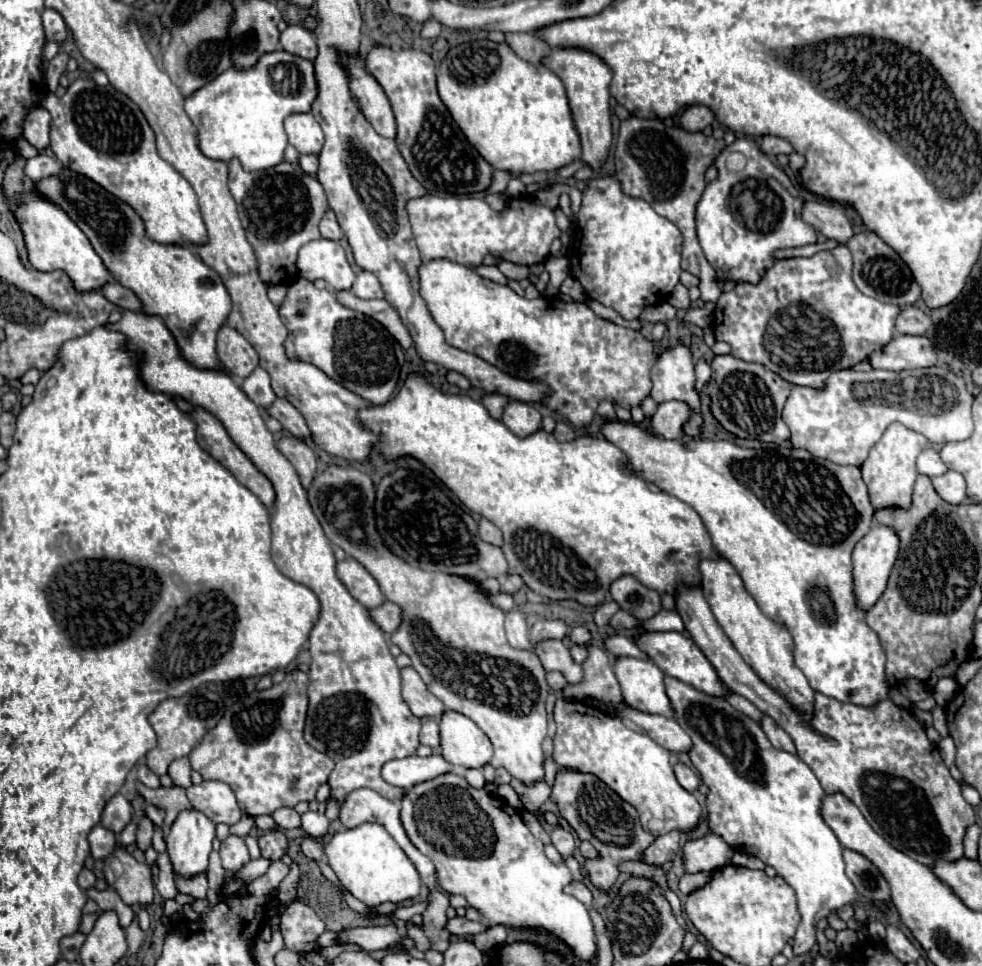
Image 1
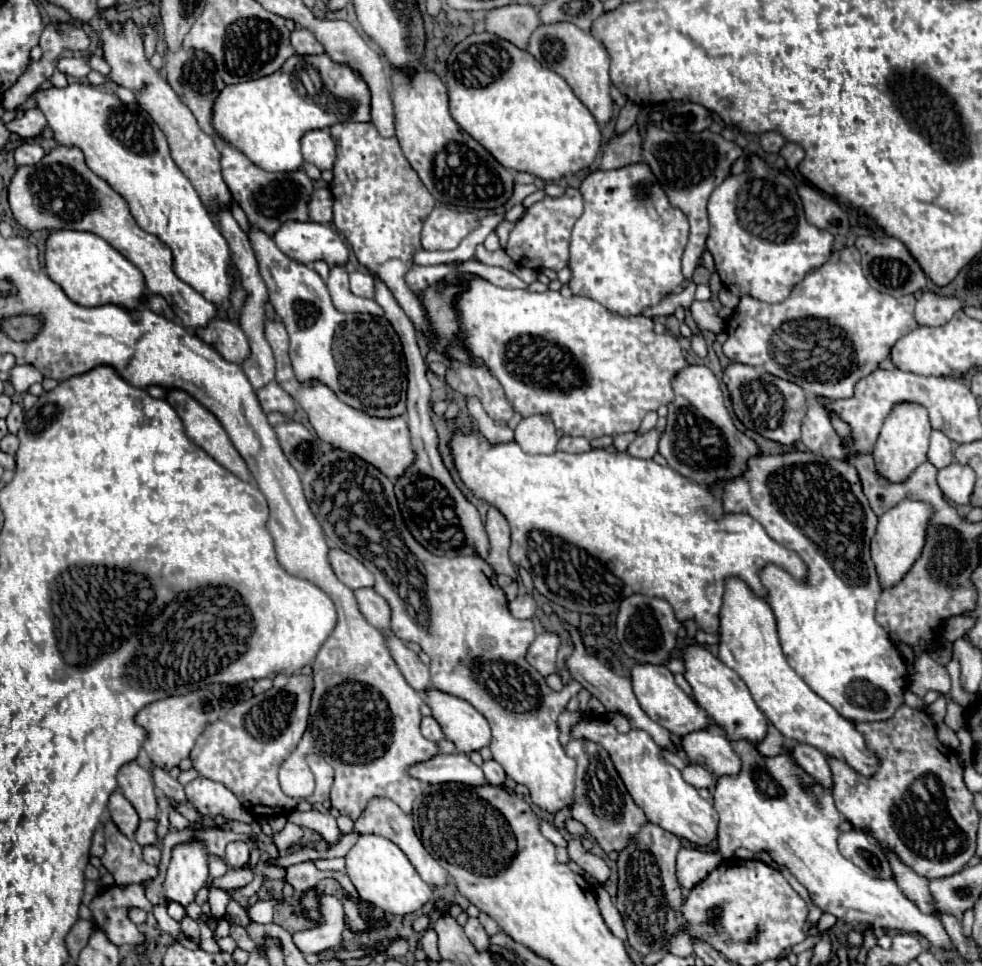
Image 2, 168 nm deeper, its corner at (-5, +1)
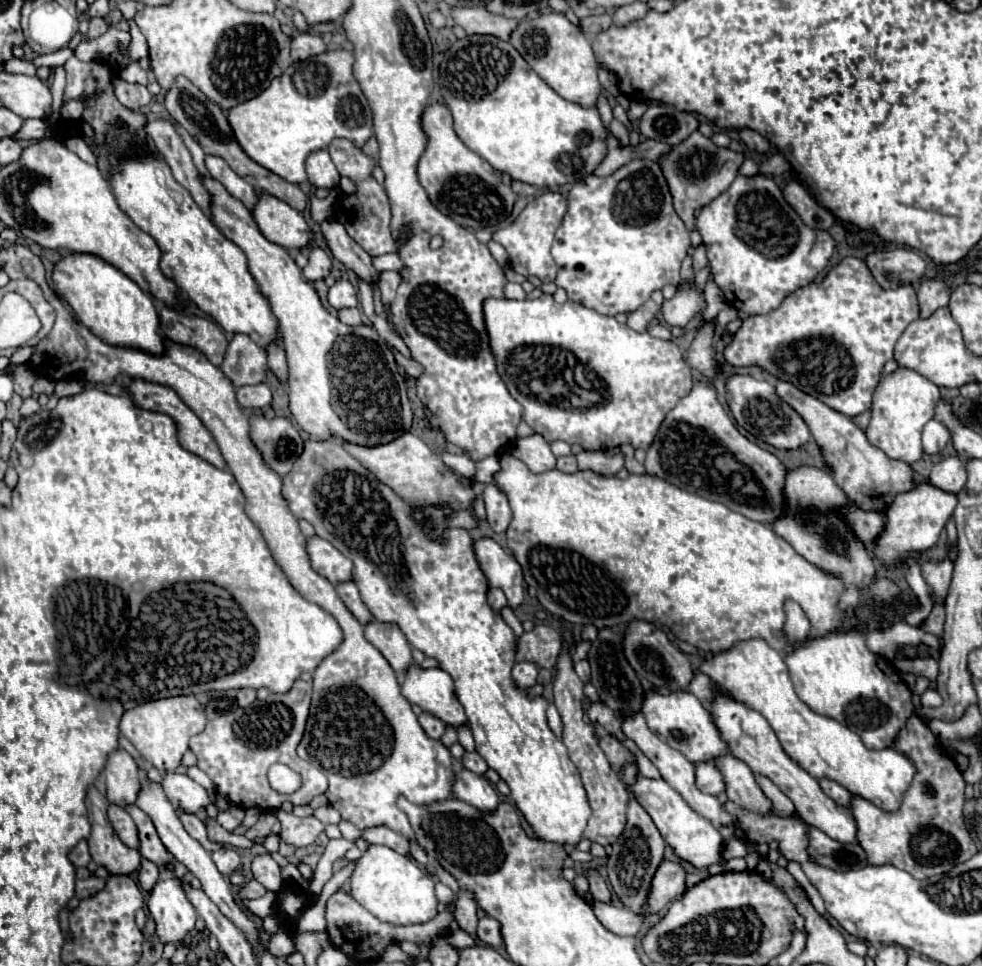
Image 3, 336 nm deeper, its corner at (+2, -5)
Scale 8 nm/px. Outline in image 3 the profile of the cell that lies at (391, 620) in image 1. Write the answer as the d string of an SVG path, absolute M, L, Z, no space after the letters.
M343 581L343 583L337 583L335 585L335 591L337 595L341 597L341 601L347 605L347 609L355 615L355 619L361 623L361 625L367 625L371 621L371 613L369 609L365 607L365 603L361 601L359 597L359 589L353 581Z

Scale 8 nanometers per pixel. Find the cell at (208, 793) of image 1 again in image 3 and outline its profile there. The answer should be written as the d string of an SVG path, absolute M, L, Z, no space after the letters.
M167 771L167 773L163 773L161 785L163 785L165 795L169 797L169 801L173 801L173 805L181 807L187 813L197 813L201 807L207 807L209 803L215 803L213 801L215 795L205 791L201 785L197 785L187 775Z

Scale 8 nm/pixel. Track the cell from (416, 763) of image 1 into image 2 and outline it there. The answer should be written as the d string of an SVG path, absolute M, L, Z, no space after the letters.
M434 755L428 761L408 767L408 775L426 783L464 783L484 785L484 773L476 767L468 755Z

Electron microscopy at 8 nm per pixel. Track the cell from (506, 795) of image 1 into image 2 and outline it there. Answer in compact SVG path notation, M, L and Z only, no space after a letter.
M540 819L539 826L542 834L554 845L565 848L567 847L567 840L555 828L553 828L552 824L544 819Z

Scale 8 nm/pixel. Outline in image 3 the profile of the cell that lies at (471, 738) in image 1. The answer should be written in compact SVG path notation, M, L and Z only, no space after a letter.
M411 665L403 675L401 691L411 703L417 703L423 711L441 717L447 725L459 727L467 723L465 709L455 695L451 675L439 667L423 669L421 665Z

